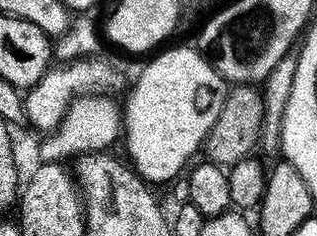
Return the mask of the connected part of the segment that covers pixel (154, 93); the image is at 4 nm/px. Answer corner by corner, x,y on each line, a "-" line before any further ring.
197,48
165,49
158,53
163,52
159,57
152,58
143,67
138,82
131,87
126,97
126,109
124,105
124,141
126,137
126,153
130,156
128,161
133,171
146,183
170,183
187,168
186,160
197,149
199,152
203,148
206,131
212,127
212,123
216,123
228,92
227,82
219,77

